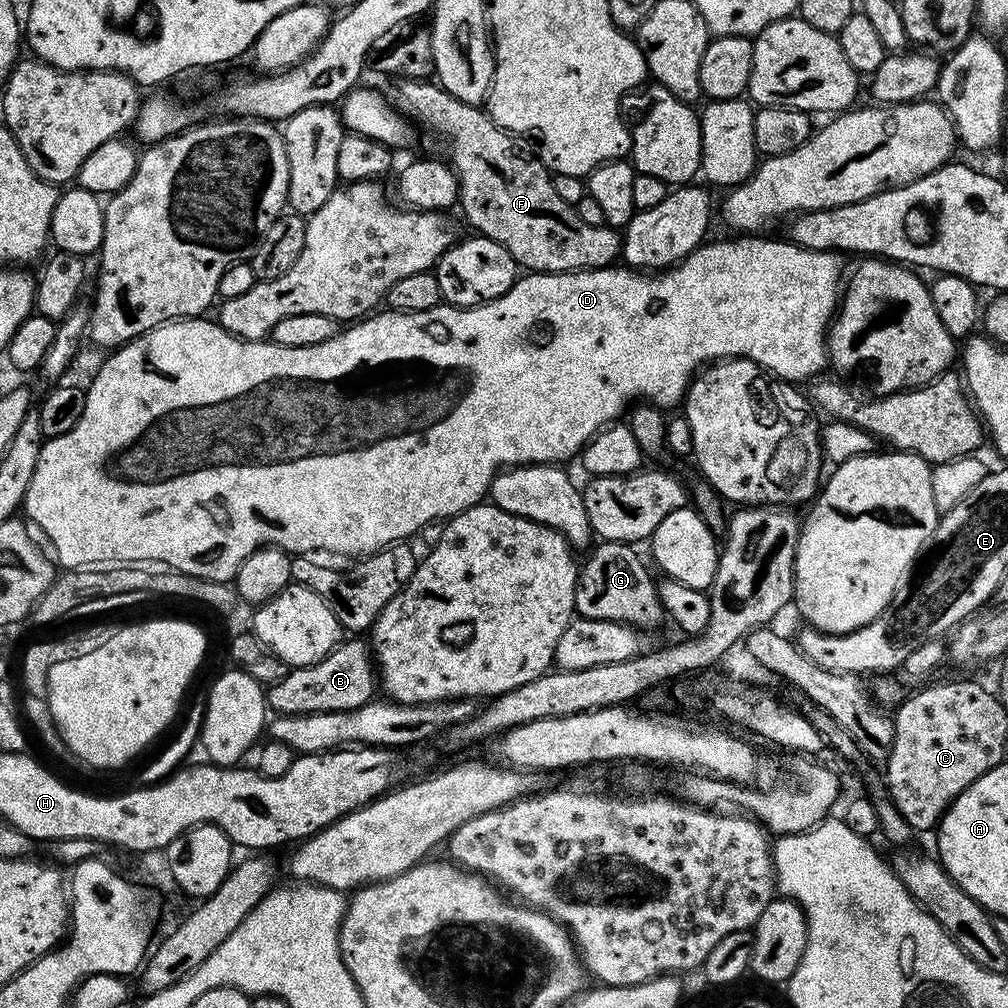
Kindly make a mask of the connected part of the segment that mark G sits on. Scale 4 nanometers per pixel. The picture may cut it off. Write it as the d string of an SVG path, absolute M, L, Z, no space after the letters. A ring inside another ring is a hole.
M606 540L597 543L587 553L588 561L579 565L576 577L576 612L583 619L630 624L637 630L652 628L659 620L665 619L664 608L656 592L657 581L652 580L636 550L633 545Z

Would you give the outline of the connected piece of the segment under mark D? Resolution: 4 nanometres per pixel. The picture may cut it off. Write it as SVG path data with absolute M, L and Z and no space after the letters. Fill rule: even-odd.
M740 234L732 239L736 240L716 240L713 244L705 242L700 247L695 248L685 260L681 260L679 264L673 264L670 268L663 269L659 274L645 274L643 271L633 270L627 266L590 268L578 272L533 272L521 275L506 294L473 308L458 308L444 302L434 310L422 310L421 312L377 311L375 314L345 327L337 332L334 338L330 338L318 346L294 346L291 348L290 346L273 344L264 340L242 340L239 336L230 335L227 330L220 327L219 323L212 321L211 324L208 318L170 320L166 324L160 324L156 328L152 328L149 332L143 332L135 340L115 349L109 355L112 357L97 370L92 385L87 385L82 418L78 418L74 430L66 430L66 434L45 439L42 450L38 454L38 466L34 466L34 478L30 478L30 486L24 495L22 512L25 512L25 514L23 513L23 515L29 521L32 519L44 531L45 538L52 543L52 548L56 551L54 560L60 568L66 564L76 564L80 560L108 560L108 556L160 556L160 560L168 560L168 564L176 564L176 568L185 568L188 572L204 572L204 576L235 577L238 566L242 566L242 562L247 556L254 554L254 550L269 546L283 548L289 554L320 554L316 552L324 551L328 552L324 554L335 554L340 558L363 558L371 553L379 552L380 549L387 548L390 544L407 541L409 539L407 536L414 535L419 528L426 527L431 520L447 521L462 510L481 503L489 495L492 479L501 470L531 463L559 465L564 462L560 460L570 459L575 452L577 455L597 432L605 426L619 421L633 402L647 401L647 403L654 404L661 410L669 410L668 408L674 407L675 404L677 407L688 395L688 386L694 379L694 373L713 362L729 358L753 360L755 364L759 364L773 377L785 382L801 382L800 380L808 379L808 381L811 381L813 378L819 377L823 373L820 371L823 370L824 364L826 368L830 360L826 337L834 319L834 313L837 311L838 301L842 296L842 277L845 272L843 266L840 265L841 257L834 252L815 252L809 248L803 248L800 244L794 244L787 238L767 240L764 234Z

